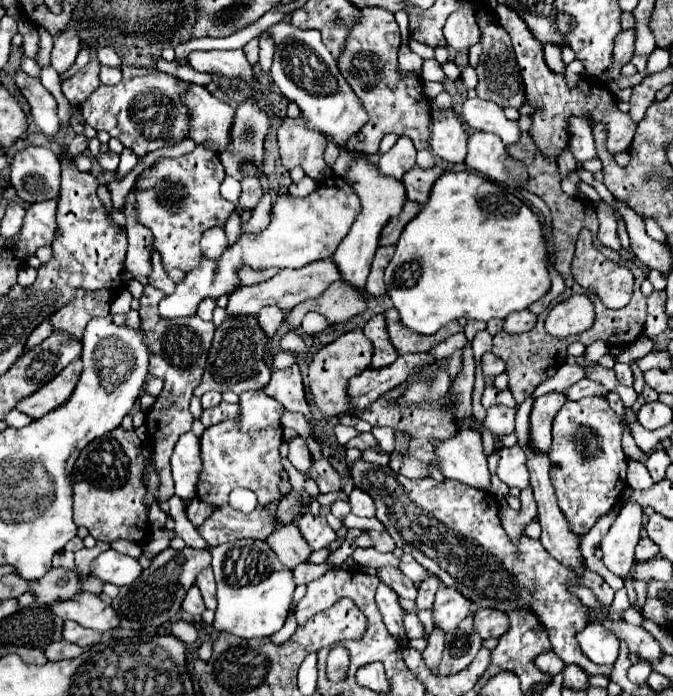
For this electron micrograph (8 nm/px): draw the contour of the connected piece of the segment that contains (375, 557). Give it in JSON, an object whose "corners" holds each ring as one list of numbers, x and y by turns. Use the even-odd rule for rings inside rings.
{"corners":[[356,548,353,555,354,561,359,565,371,566,378,569,382,566,393,566,399,568,401,560,393,553,380,553,374,548]]}

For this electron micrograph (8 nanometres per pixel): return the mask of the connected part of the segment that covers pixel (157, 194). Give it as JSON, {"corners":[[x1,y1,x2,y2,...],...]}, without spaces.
{"corners":[[197,145,193,153,177,159,161,159,149,171,145,171,133,193,137,195,137,217,155,235,155,251,159,251,165,271,181,269,189,273,203,259,199,241,211,227,225,227,229,215,235,211,235,203,227,201,219,193,219,185,225,179,219,155]]}

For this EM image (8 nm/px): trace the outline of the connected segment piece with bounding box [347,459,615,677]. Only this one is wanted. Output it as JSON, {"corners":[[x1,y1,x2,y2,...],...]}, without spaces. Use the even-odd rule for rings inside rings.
{"corners":[[363,459,351,463,347,473,355,487,371,493,377,509,375,517,383,523,395,545,405,553,411,553,419,565,423,565,429,573,435,573,447,587,459,589,477,607,491,607,509,613,523,605,531,605,531,609,543,617,553,651,561,659,571,659,571,663,583,667,583,671,591,677,611,675,613,665,595,665,587,661,579,649,575,633,587,625,587,607,567,593,567,583,579,583,589,587,603,605,611,605,615,591,601,575,585,567,583,575,577,577,571,569,559,565,559,561,555,561,537,539,523,537,519,545,511,545,511,539,499,519,497,499,487,491,473,489,451,479,445,483,437,483,431,477,407,479,387,465,365,463],[453,561,457,561,455,567]]}

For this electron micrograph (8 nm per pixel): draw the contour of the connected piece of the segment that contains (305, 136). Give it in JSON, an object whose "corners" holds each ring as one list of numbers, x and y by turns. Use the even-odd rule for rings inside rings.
{"corners":[[285,117,281,121,281,125,277,129,277,143,279,143,279,155,281,155,281,161,283,161,283,167,287,171,291,171,293,167,301,167,307,177,311,177,319,183,331,175,331,167,323,161,327,139,319,133,311,133,309,129,305,129,301,117,297,117,297,119]]}

